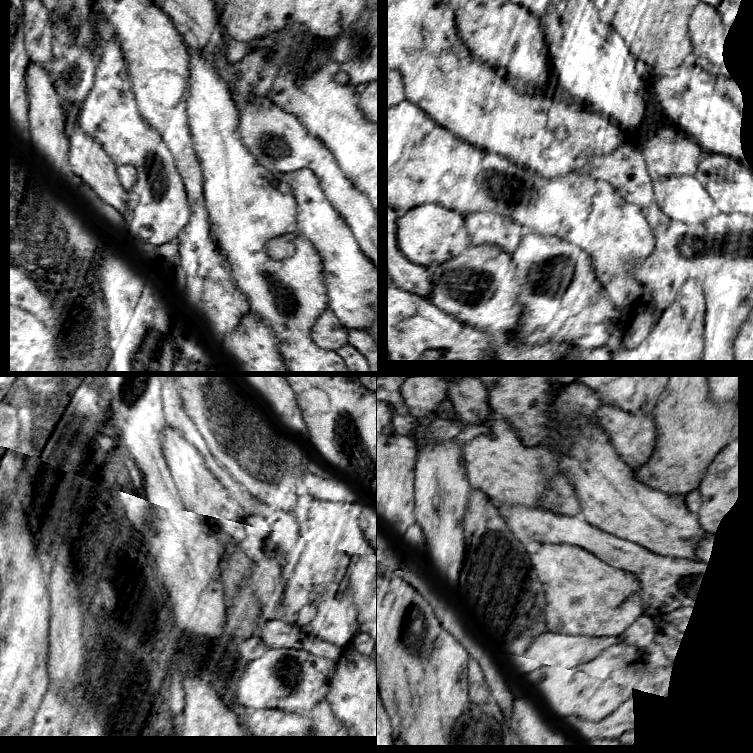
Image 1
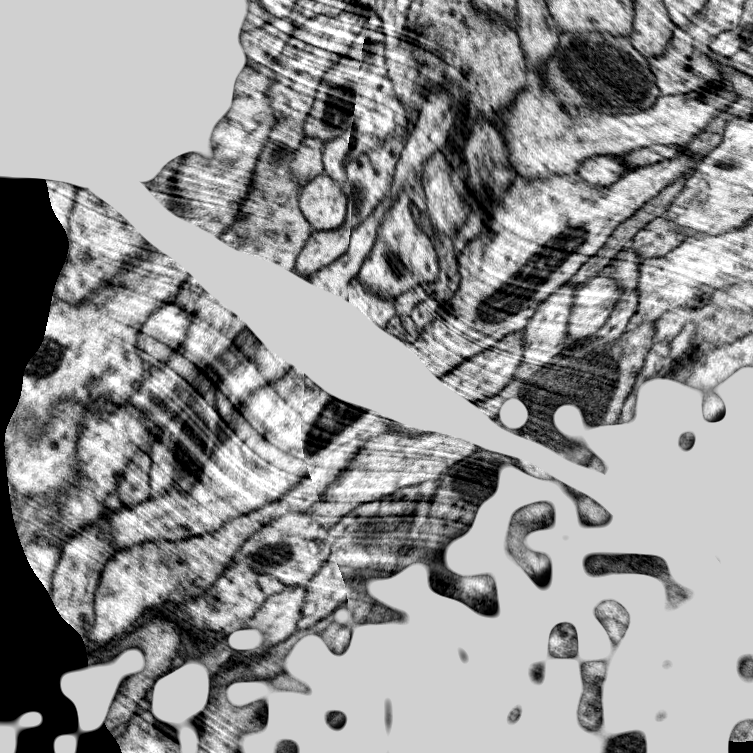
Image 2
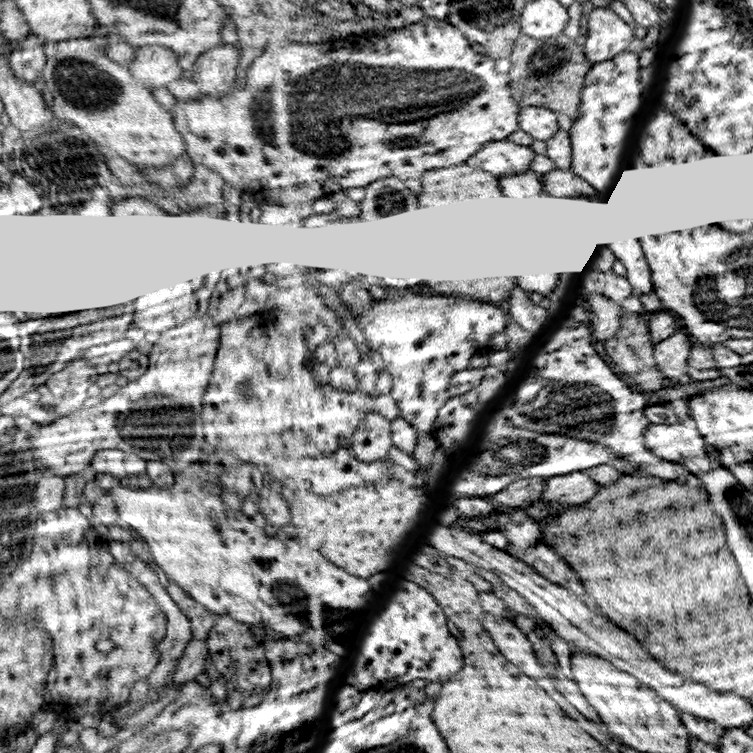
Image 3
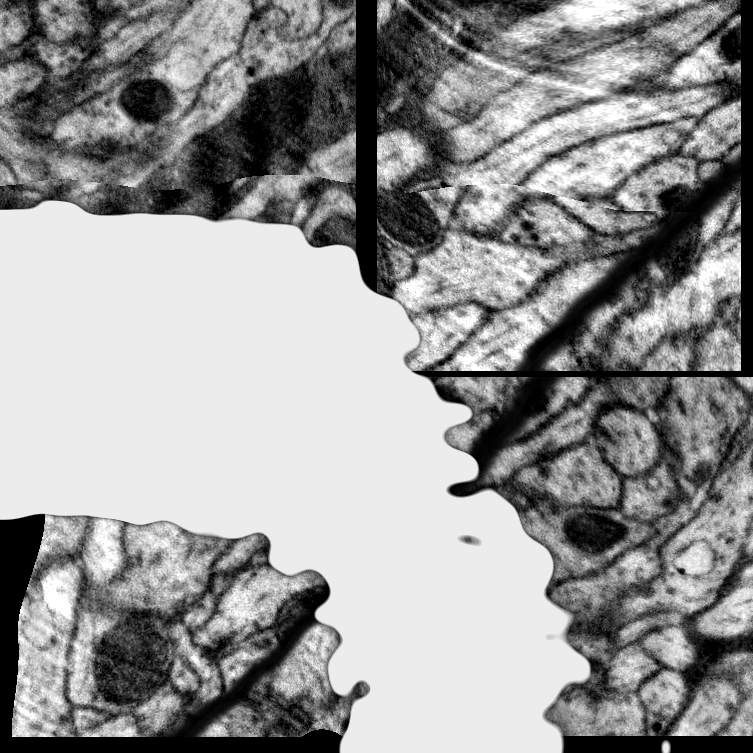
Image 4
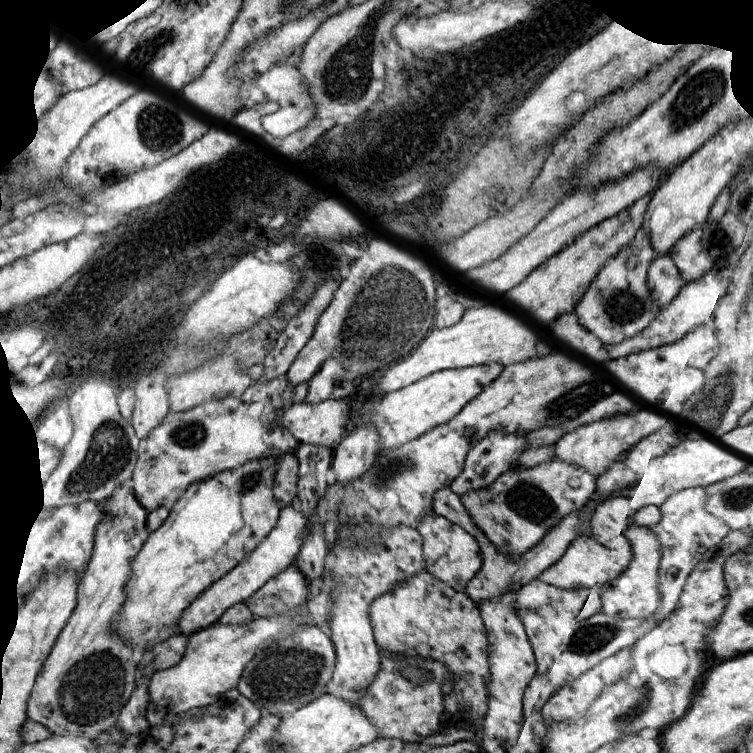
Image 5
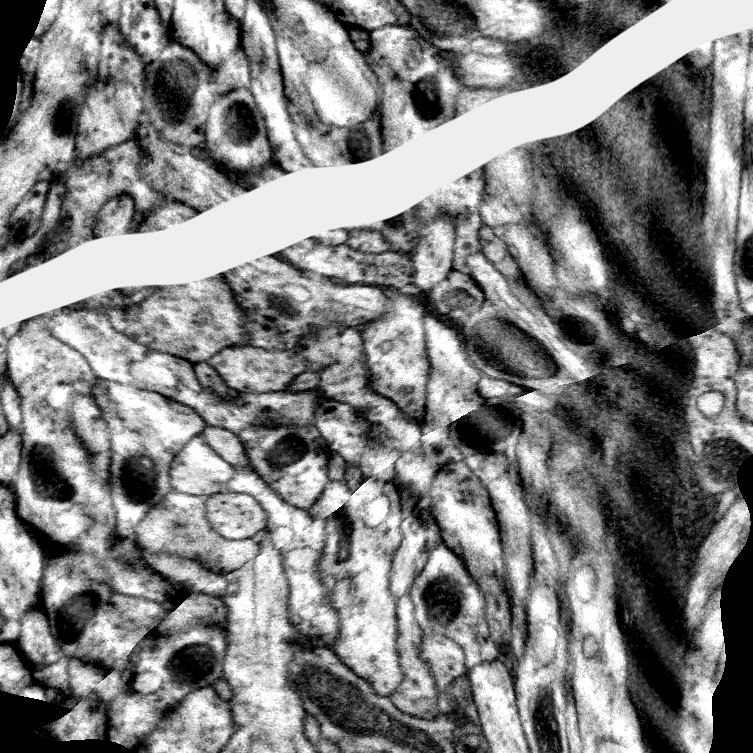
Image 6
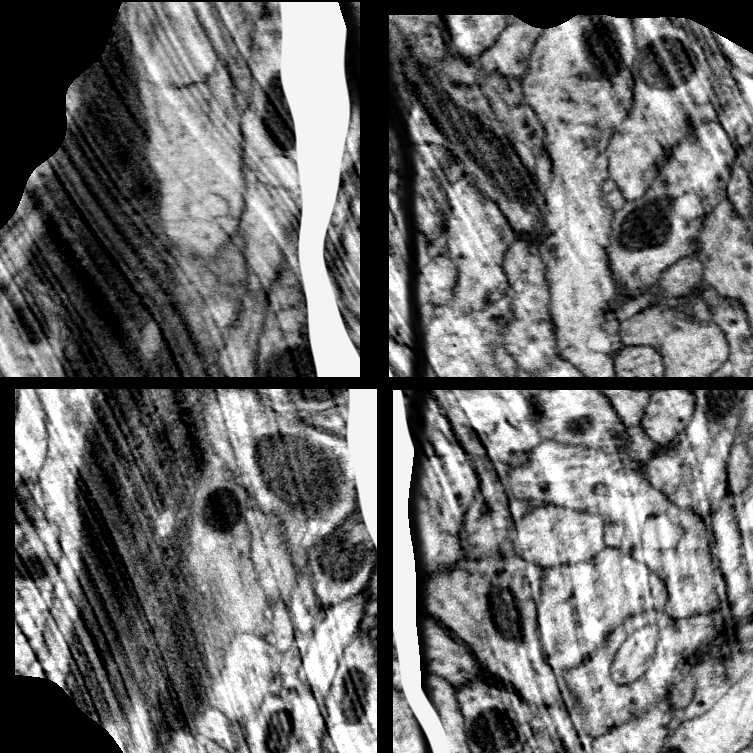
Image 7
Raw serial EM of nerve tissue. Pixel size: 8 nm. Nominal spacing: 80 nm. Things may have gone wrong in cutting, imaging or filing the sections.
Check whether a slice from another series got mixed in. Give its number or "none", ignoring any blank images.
3

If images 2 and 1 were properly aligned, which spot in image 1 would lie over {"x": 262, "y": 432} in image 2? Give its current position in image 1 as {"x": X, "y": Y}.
{"x": 256, "y": 217}

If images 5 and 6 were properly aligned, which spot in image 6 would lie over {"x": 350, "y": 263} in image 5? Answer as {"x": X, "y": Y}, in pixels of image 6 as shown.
{"x": 565, "y": 345}

